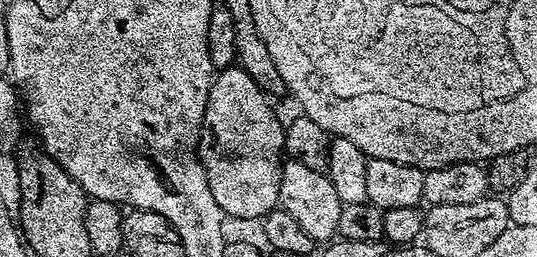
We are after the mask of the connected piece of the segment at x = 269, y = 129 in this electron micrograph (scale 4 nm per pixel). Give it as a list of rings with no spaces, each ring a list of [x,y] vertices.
[[[239,67],[220,70],[209,87],[197,154],[207,175],[211,195],[226,218],[263,219],[278,208],[279,179],[285,152],[285,125],[272,109],[270,98]]]

